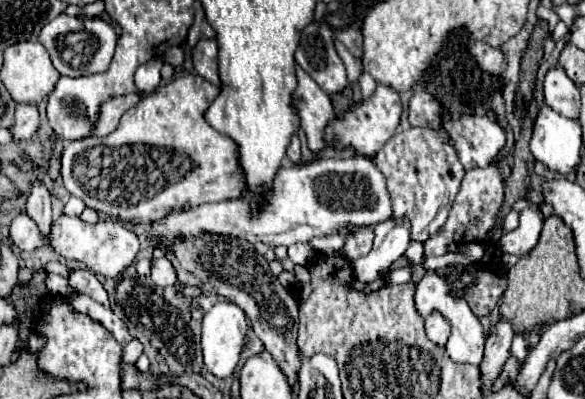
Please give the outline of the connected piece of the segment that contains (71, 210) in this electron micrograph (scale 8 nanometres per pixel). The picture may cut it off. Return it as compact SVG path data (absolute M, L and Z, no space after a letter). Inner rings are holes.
M71 196L69 202L63 206L63 213L67 214L67 216L81 216L83 210L85 210L85 204L77 196Z

